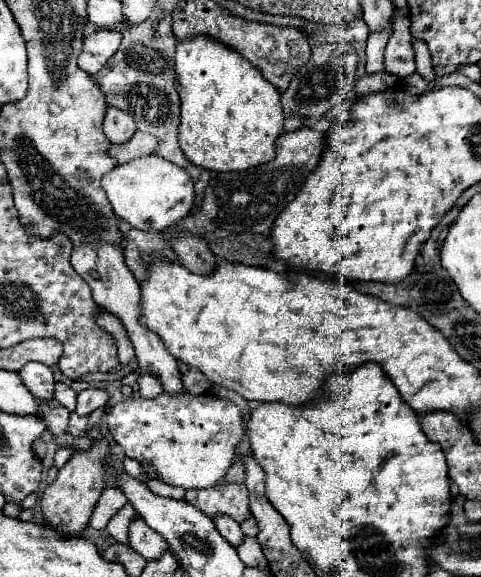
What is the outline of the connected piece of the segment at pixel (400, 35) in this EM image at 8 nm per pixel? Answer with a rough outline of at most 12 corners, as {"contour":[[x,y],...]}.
{"contour":[[396,18],[384,52],[386,72],[406,78],[416,70],[410,20]]}

